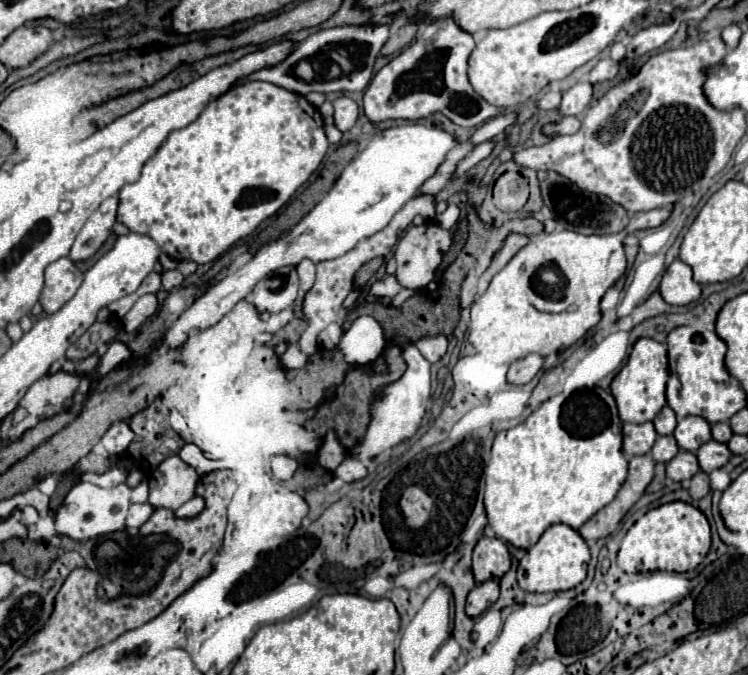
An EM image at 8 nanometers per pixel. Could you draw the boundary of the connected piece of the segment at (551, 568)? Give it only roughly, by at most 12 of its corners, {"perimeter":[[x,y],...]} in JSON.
{"perimeter":[[566,524],[550,526],[518,564],[528,592],[586,578],[590,550]]}

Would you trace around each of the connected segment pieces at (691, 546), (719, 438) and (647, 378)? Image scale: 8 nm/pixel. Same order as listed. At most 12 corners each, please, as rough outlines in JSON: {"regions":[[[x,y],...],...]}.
{"regions":[[[686,502],[626,532],[626,574],[688,572],[710,550],[706,516]],[[728,422],[712,424],[712,440],[728,442],[732,430]],[[640,338],[612,380],[622,422],[666,404],[666,346]]]}

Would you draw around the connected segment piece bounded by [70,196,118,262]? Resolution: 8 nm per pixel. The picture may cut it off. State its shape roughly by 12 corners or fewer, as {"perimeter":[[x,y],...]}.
{"perimeter":[[106,198],[78,232],[70,258],[86,260],[112,234],[118,198]]}

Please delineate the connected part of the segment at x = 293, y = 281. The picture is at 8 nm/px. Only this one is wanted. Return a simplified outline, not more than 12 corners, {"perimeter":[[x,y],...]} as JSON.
{"perimeter":[[294,266],[262,278],[252,292],[258,312],[280,312],[298,296]]}

